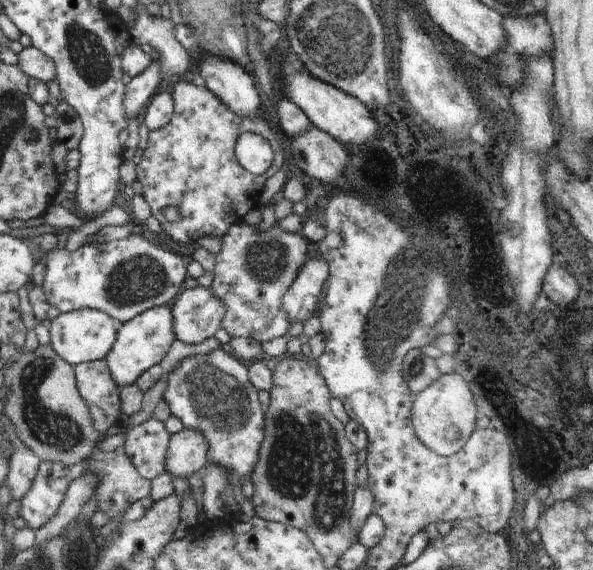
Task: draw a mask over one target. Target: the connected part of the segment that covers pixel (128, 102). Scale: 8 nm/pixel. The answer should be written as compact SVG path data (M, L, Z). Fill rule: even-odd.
M152 61L142 74L132 77L130 83L125 86L125 99L123 100L128 118L142 117L147 101L160 91L162 80L163 76L158 61Z

